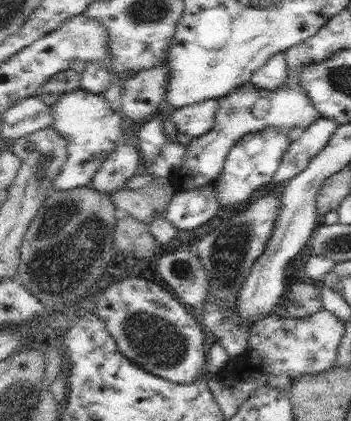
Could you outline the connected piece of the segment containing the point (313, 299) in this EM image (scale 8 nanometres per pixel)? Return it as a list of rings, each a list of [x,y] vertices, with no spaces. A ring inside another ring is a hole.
[[[296,282],[289,284],[289,290],[280,304],[280,310],[287,316],[297,319],[306,318],[324,309],[321,300],[321,285],[319,282],[308,284],[308,282]]]

